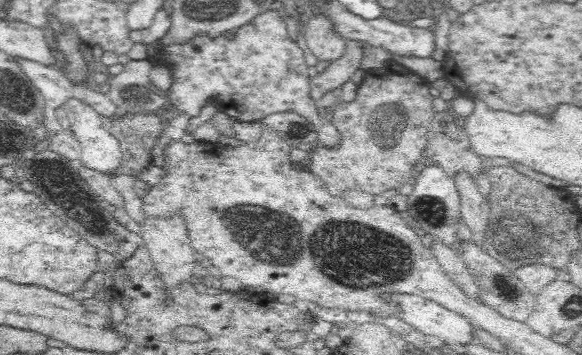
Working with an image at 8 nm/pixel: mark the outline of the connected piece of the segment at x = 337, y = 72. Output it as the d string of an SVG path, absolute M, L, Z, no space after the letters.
M346 40L343 55L333 60L323 73L318 73L316 77L310 78L310 95L314 101L319 101L329 91L341 88L343 84L352 79L355 71L360 69L363 49L366 47L367 43L364 41Z

